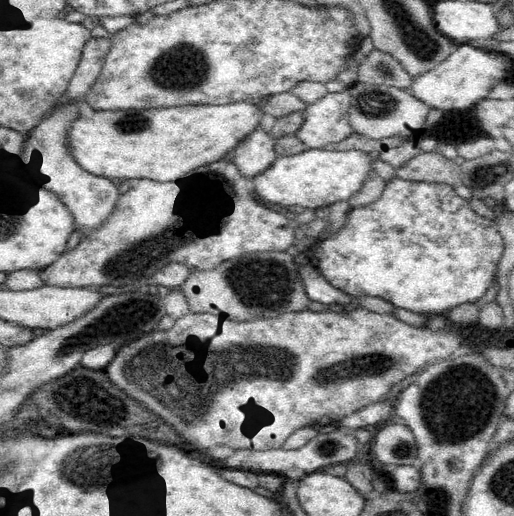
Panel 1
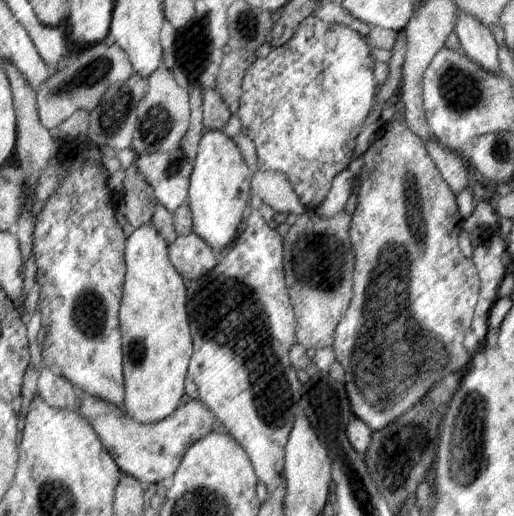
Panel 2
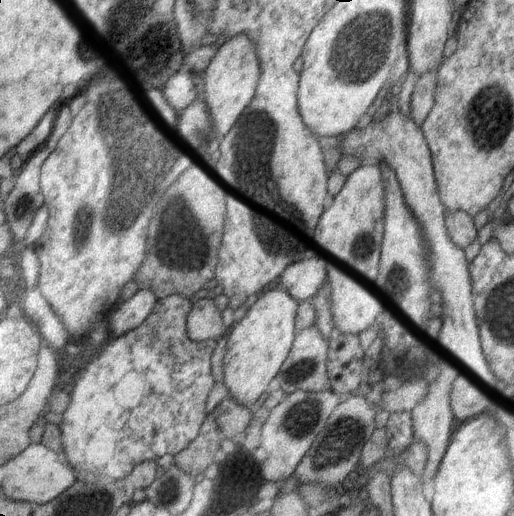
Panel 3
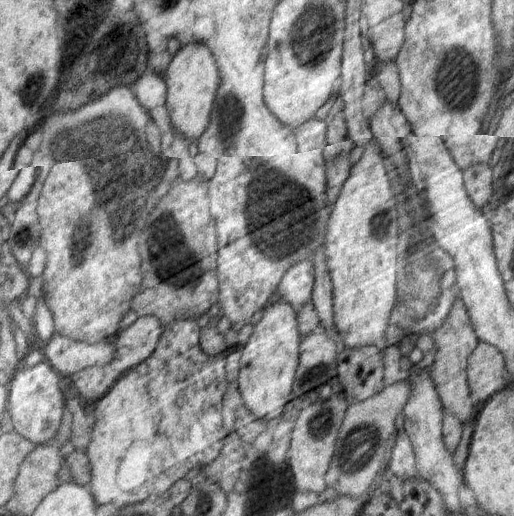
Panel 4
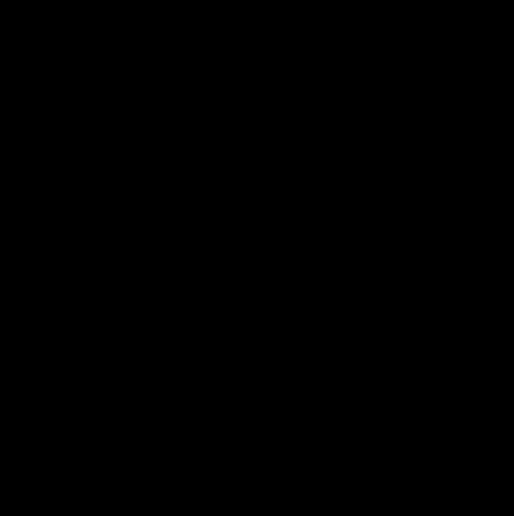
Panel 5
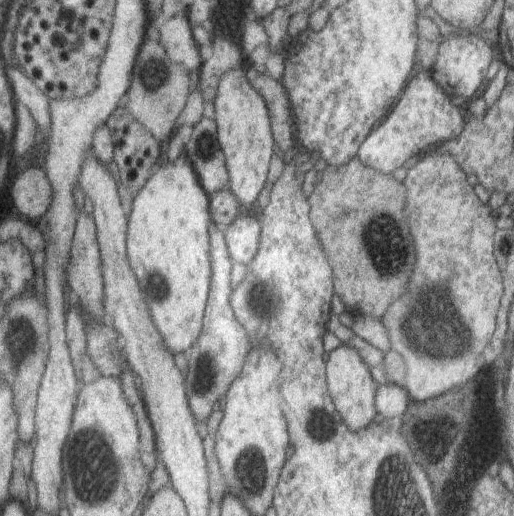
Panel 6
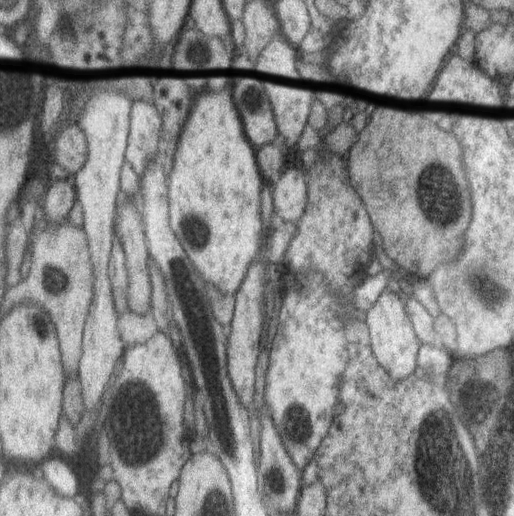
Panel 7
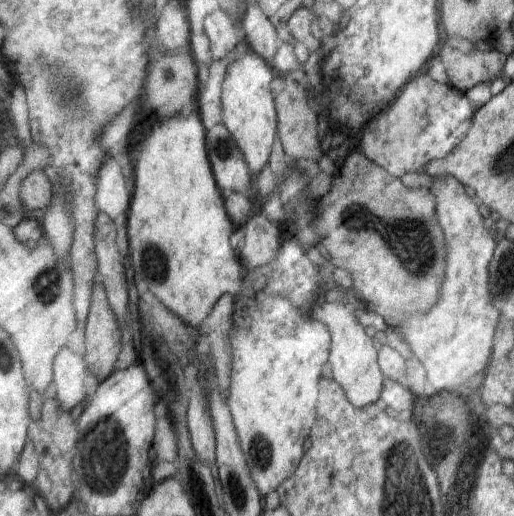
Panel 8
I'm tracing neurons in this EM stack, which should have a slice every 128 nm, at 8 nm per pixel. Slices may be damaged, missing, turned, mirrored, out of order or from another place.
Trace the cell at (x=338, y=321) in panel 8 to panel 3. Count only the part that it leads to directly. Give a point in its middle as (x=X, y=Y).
(x=233, y=71)

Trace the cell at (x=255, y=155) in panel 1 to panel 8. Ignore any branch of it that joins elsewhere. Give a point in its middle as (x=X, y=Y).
(x=262, y=237)

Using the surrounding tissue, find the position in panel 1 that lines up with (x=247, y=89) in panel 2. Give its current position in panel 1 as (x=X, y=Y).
(x=426, y=196)

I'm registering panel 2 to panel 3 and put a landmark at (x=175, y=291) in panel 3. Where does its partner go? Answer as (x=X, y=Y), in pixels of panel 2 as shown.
(x=319, y=210)

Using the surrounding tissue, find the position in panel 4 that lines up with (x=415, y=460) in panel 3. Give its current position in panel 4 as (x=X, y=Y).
(x=444, y=449)

